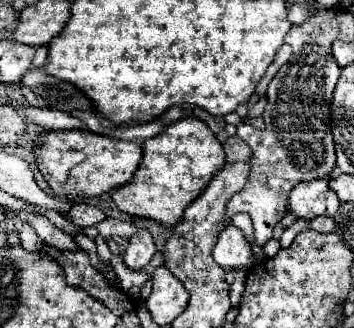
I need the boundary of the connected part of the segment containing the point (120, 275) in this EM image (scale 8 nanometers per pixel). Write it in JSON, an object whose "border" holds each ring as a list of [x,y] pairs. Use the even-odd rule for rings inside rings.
{"border":[[[109,237],[107,239],[107,245],[109,245],[109,249],[111,249],[111,267],[115,269],[115,275],[117,275],[118,280],[120,281],[121,289],[131,299],[139,300],[141,283],[145,283],[153,277],[147,273],[147,271],[141,270],[140,273],[135,273],[135,271],[129,271],[127,267],[125,267],[125,263],[123,263],[123,257],[119,255],[119,245]]]}

